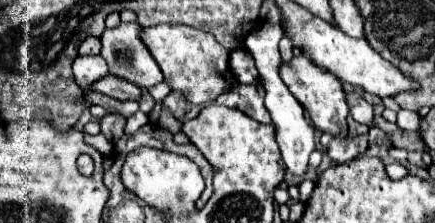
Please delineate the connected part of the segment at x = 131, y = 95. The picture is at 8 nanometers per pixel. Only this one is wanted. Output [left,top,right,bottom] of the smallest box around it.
[91,74,141,100]

